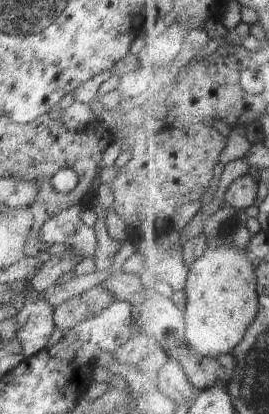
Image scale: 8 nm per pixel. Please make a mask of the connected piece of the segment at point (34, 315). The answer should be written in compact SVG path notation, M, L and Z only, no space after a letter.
M35 291L27 293L25 305L17 316L17 339L25 358L40 355L55 331L51 305Z

